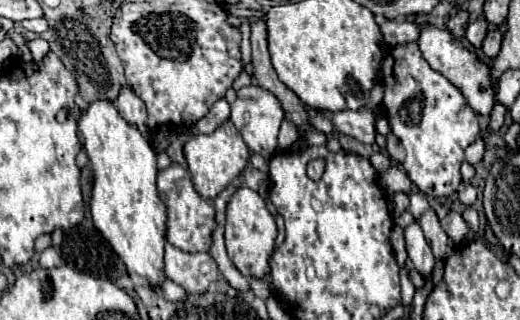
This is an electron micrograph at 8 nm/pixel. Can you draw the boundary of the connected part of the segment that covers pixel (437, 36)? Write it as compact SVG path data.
M418 23L418 27L420 27L420 35L418 35L416 43L418 43L424 59L430 63L430 67L436 71L444 71L444 75L448 75L448 79L452 79L452 83L456 83L456 87L460 87L460 91L464 91L468 105L478 115L488 117L492 111L492 105L496 101L490 77L488 77L488 65L478 61L468 49L464 49L464 45L450 31L438 29L430 23Z

